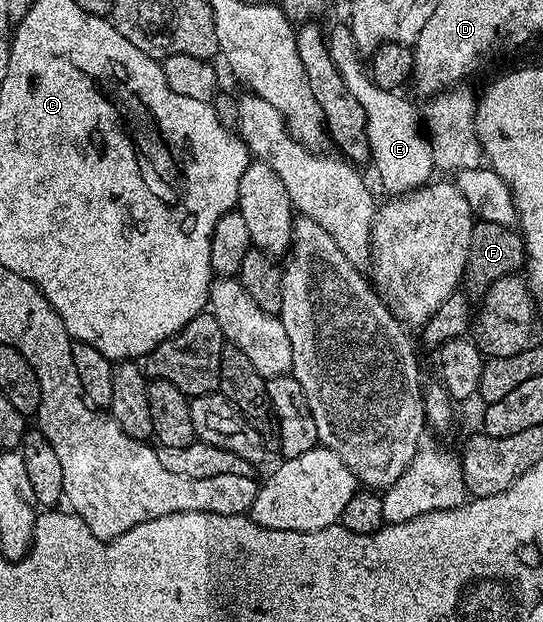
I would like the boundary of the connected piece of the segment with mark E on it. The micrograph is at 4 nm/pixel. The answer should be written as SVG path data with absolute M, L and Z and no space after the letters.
M349 25L329 29L327 38L330 58L338 68L346 88L366 113L367 142L370 144L369 159L374 164L378 178L390 196L399 196L419 189L431 179L436 165L433 160L431 139L425 132L422 118L415 106L395 90L386 90L374 84L362 56L354 44L353 32Z

